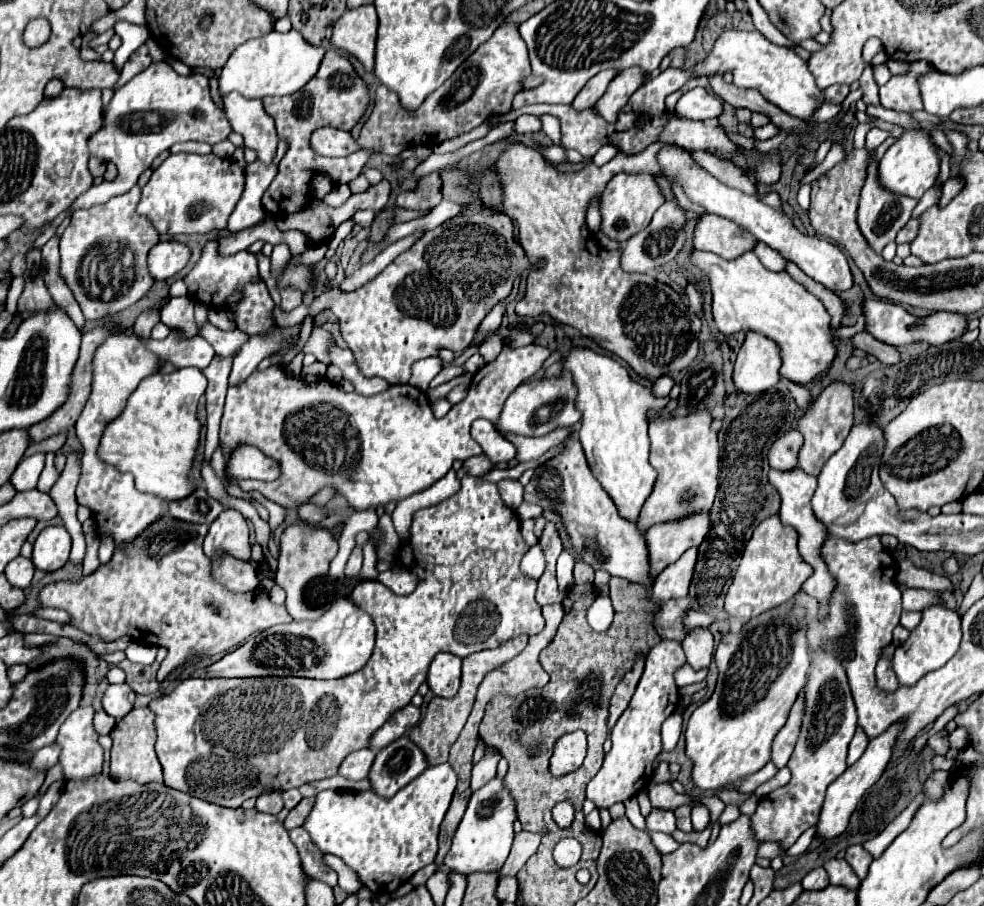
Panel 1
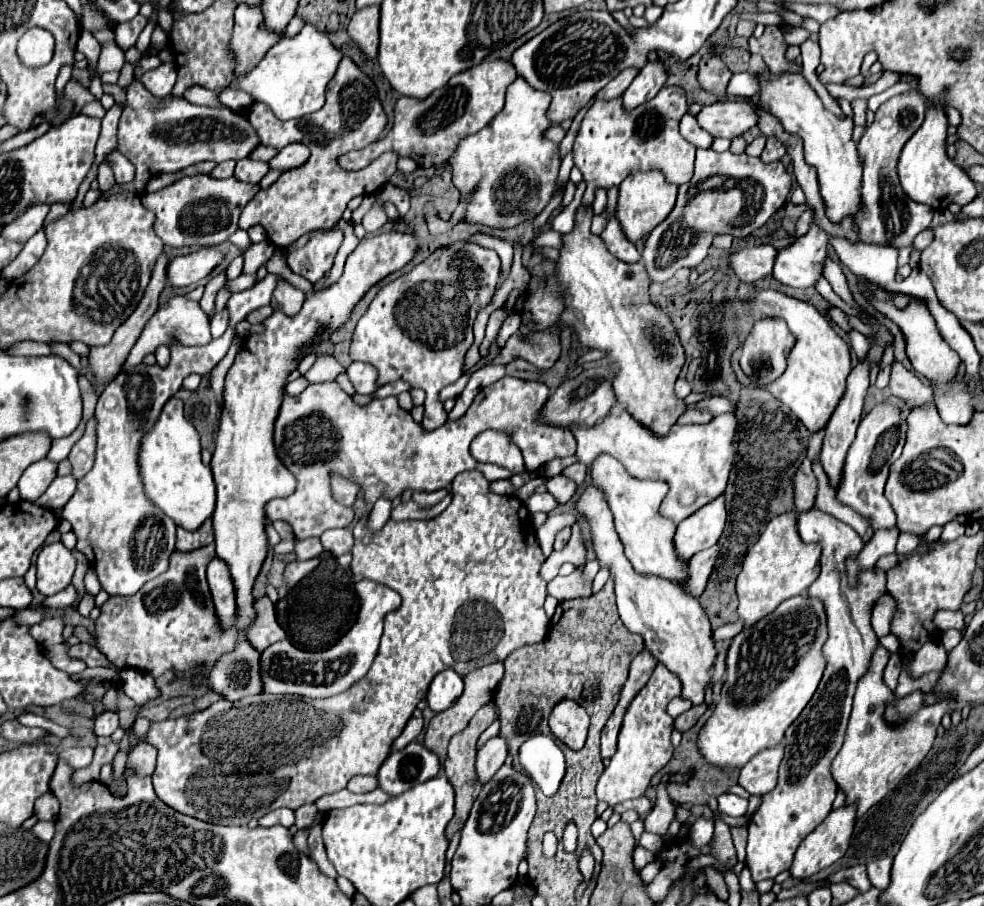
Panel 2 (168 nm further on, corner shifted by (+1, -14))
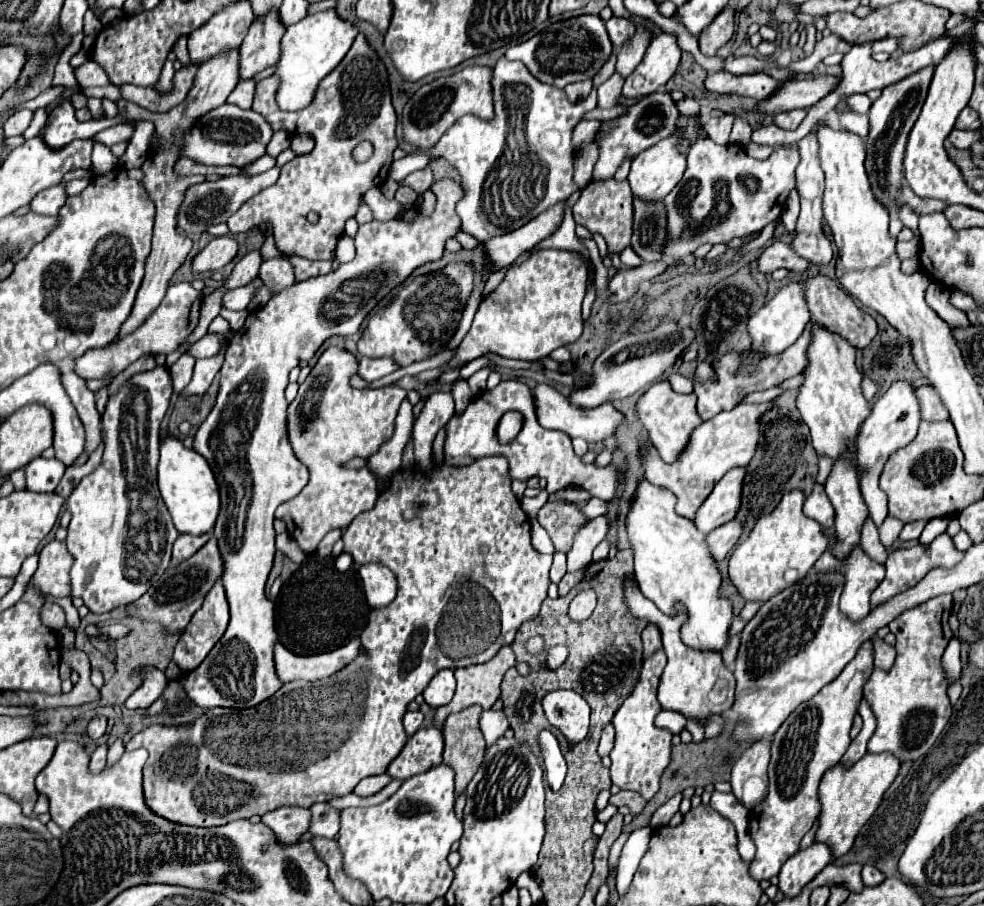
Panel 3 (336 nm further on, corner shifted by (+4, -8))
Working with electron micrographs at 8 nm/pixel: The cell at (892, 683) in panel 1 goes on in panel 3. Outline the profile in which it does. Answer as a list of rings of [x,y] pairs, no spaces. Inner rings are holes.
[[[873,638],[873,650],[875,650],[875,668],[889,670],[895,662],[895,648],[879,638]]]

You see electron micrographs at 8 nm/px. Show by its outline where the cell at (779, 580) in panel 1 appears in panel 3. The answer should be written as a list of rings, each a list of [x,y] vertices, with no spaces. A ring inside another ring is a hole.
[[[801,490],[785,494],[783,502],[779,502],[771,514],[759,518],[749,538],[739,544],[729,558],[729,578],[743,600],[767,602],[781,590],[793,586],[811,570],[811,566],[827,548],[827,536],[823,534],[819,522],[807,518],[801,510],[803,498],[805,494]]]

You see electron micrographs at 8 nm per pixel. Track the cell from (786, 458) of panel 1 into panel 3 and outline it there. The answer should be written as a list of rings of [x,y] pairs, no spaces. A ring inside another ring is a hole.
[[[815,482],[811,494],[805,498],[803,512],[805,512],[805,516],[817,520],[825,528],[833,526],[835,510],[833,510],[833,506],[831,506],[831,502],[829,502],[829,498],[827,498],[827,494],[819,482]]]

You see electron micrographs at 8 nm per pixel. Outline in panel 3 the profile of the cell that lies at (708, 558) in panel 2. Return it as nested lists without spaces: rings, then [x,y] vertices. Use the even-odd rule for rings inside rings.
[[[735,520],[727,522],[721,528],[715,528],[711,534],[707,534],[705,542],[707,542],[707,548],[715,562],[721,562],[727,556],[727,552],[735,546],[739,534],[741,534],[741,526]]]

